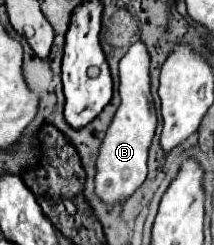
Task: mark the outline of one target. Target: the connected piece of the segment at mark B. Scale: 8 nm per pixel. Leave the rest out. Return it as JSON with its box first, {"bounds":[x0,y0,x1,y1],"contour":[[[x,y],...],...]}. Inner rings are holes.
{"bounds":[95,42,157,204],"contour":[[[135,42],[129,52],[119,62],[119,94],[121,106],[105,134],[105,140],[97,158],[95,194],[105,204],[115,204],[121,198],[129,198],[147,178],[147,150],[151,146],[157,116],[151,98],[151,78],[149,78],[149,52],[143,42]]]}

